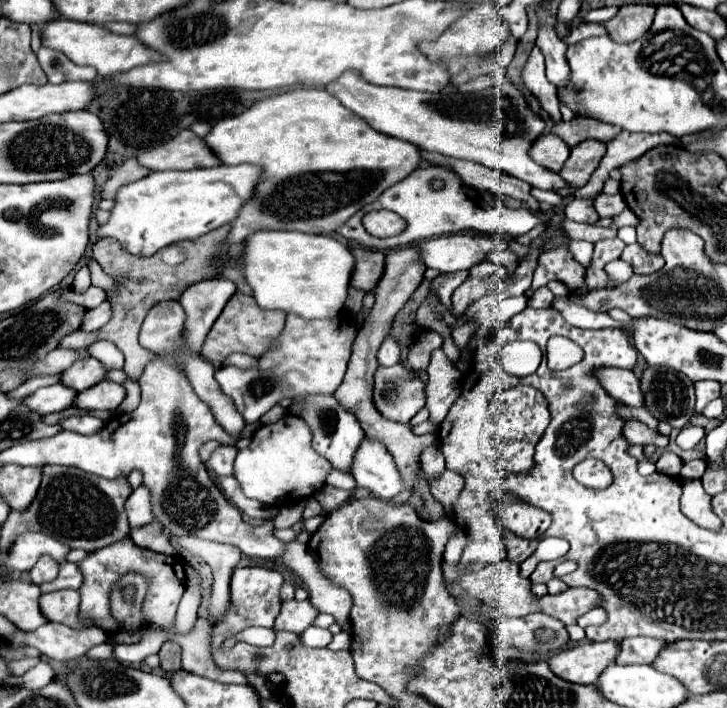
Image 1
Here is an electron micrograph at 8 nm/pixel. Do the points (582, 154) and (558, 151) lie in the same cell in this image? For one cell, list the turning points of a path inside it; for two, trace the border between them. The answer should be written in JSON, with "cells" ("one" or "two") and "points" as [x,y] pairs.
{"cells":"two","points":[[559,172],[563,168],[565,161],[568,160],[570,150]]}

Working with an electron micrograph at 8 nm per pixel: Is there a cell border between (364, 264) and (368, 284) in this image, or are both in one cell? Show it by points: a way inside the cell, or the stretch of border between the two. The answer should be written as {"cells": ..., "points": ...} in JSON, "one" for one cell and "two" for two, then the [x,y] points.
{"cells":"one","points":[[366,274]]}

